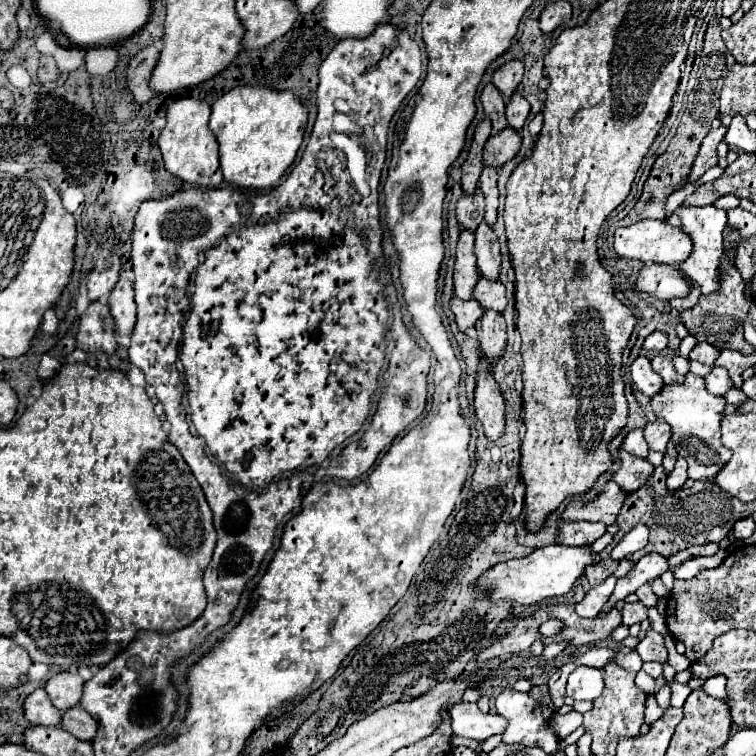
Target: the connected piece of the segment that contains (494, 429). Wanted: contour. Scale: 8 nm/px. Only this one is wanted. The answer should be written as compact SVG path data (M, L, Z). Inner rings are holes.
M482 360L480 370L478 370L478 386L476 386L476 396L474 396L474 406L476 406L476 416L484 426L484 434L490 442L496 442L504 434L504 398L498 390L496 380L490 374L490 368L486 360Z

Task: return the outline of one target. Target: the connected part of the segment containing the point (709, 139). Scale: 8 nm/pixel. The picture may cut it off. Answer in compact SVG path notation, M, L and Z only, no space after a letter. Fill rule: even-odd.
M724 126L714 128L714 130L708 132L708 136L704 138L702 148L700 148L700 152L698 152L696 160L694 160L694 166L692 166L692 172L690 172L690 182L692 182L692 180L696 182L698 178L704 176L704 172L706 172L708 168L712 168L712 166L718 164L716 148L718 148L718 144L722 142L724 134L726 134L726 128L724 128Z

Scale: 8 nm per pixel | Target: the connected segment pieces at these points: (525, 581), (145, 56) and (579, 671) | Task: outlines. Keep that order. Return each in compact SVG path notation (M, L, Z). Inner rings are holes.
M552 544L546 548L534 550L530 556L520 560L508 560L502 564L496 564L492 570L488 570L480 580L478 586L486 592L490 592L492 602L516 602L516 604L536 604L544 602L548 598L558 598L568 594L578 578L584 574L584 568L590 564L600 562L600 554L592 552L590 546L584 548L572 548L564 544Z
M152 44L152 46L144 48L130 62L130 68L128 68L128 88L130 88L132 96L134 96L134 100L140 102L140 104L150 102L156 96L156 92L150 90L148 82L152 78L152 70L154 70L158 58L160 58L160 46Z
M578 666L570 676L566 684L566 696L574 700L596 700L600 692L604 690L602 670Z

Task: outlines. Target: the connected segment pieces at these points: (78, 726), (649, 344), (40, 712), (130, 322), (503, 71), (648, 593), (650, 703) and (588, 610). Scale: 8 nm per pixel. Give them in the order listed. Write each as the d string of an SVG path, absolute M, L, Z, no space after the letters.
M74 706L74 708L70 708L70 710L64 712L62 726L64 726L64 730L68 730L70 734L74 734L80 740L92 742L92 738L96 738L96 722L80 706Z
M652 332L646 340L644 340L644 348L652 350L652 352L662 352L668 346L668 336L664 332Z
M42 688L32 692L24 702L24 716L32 726L60 726L60 714Z
M120 278L108 298L108 306L114 318L116 336L130 336L136 324L136 302L134 302L132 282Z
M512 60L512 62L504 64L502 68L498 68L494 72L492 84L500 90L500 94L504 96L504 100L508 100L516 92L518 84L522 80L522 74L524 74L524 64L520 60Z
M648 584L640 586L640 588L636 590L636 594L638 594L640 602L642 602L646 608L652 608L652 606L656 606L656 604L658 604L658 598L654 596L654 592L652 592L652 588L650 588Z
M647 695L644 721L652 724L664 714L664 710L658 706L654 695Z
M610 576L610 578L608 578L606 582L602 582L600 586L588 590L586 598L584 598L580 604L576 604L578 616L582 616L582 618L596 618L598 612L602 610L602 606L608 602L608 598L610 598L614 586L616 586L616 576Z

